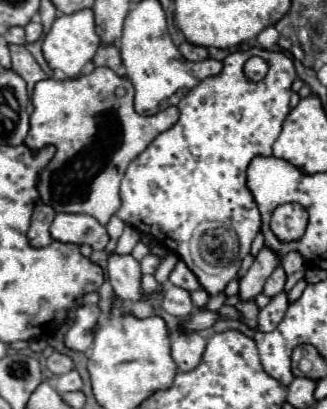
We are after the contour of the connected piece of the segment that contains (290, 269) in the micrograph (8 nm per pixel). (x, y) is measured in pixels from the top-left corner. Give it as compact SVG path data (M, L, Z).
M288 252L288 254L284 256L284 260L282 260L282 266L284 266L286 276L288 276L288 280L286 280L286 288L284 288L284 290L290 292L292 286L294 286L300 278L304 278L306 262L304 262L304 258L302 258L300 252Z

